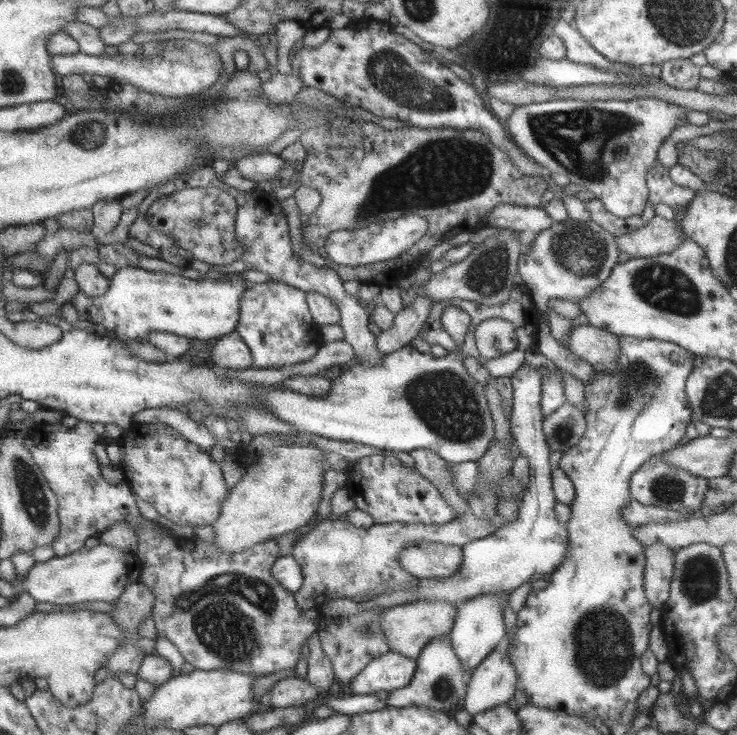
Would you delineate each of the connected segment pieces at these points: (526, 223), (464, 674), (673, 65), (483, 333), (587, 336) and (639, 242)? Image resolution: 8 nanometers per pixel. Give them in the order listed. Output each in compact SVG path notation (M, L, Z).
M498 204L488 214L490 228L500 227L512 232L533 231L536 235L541 234L553 223L553 218L544 207L520 206L516 204Z
M450 634L439 637L422 650L417 659L417 672L414 672L410 686L390 692L389 704L397 708L427 707L444 713L458 710L464 704L472 673L474 670L462 668L462 661L458 660Z
M690 58L668 60L662 64L659 78L677 89L696 89L701 70Z
M503 318L483 320L475 328L477 352L482 360L495 359L518 346L514 324Z
M582 324L572 328L568 348L596 371L610 373L620 355L620 337L601 328Z
M654 214L646 226L618 237L617 244L620 252L632 258L649 259L673 252L681 240L677 234L676 222Z

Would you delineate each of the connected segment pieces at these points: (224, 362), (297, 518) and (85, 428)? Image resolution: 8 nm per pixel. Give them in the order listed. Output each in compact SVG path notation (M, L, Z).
M240 331L232 332L219 339L212 350L212 360L222 371L228 369L244 370L255 366L253 348Z
M311 443L309 446L292 444L264 450L264 456L249 466L248 474L232 490L222 517L213 524L216 533L213 544L222 552L236 554L312 524L324 500L326 471L330 468L326 452Z
M80 420L75 427L64 423L39 422L28 432L26 444L34 452L36 464L53 485L60 499L62 532L53 546L57 556L81 551L90 538L99 537L118 523L130 523L138 534L144 529L144 519L136 502L136 492L127 481L112 484L102 474L102 464L96 446L103 443L93 423Z

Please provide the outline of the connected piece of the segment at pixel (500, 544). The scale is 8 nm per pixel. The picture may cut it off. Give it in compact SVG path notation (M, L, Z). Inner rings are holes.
M524 362L518 370L515 372L515 376L511 379L511 384L513 385L513 412L511 413L510 418L510 430L511 434L516 441L516 445L518 445L518 449L520 449L520 455L526 456L528 459L528 468L530 469L530 478L529 484L525 487L524 492L522 492L522 502L519 504L520 512L518 517L514 519L514 521L510 521L510 523L506 523L506 525L502 525L498 530L495 530L490 534L490 536L486 536L486 538L480 538L468 544L462 546L462 566L458 568L459 572L454 577L449 578L434 578L433 580L427 580L426 578L419 580L419 586L413 587L412 589L406 589L405 591L410 591L412 595L417 596L417 599L412 600L412 603L416 601L426 601L426 602L449 602L449 604L458 604L462 602L466 602L469 599L474 599L476 596L495 594L495 593L512 593L516 588L522 586L526 582L529 582L534 576L534 574L545 575L552 574L556 571L556 568L566 560L566 556L568 556L568 550L570 550L570 535L568 535L568 527L567 523L560 523L558 519L556 519L556 513L554 510L554 506L556 504L556 499L554 496L554 489L552 489L552 478L551 478L551 470L550 462L548 462L548 458L551 455L550 447L548 447L548 443L546 443L546 435L544 435L544 431L542 431L542 422L543 422L543 414L541 408L541 374L536 372L536 368L532 368L532 366L528 366L528 362Z

